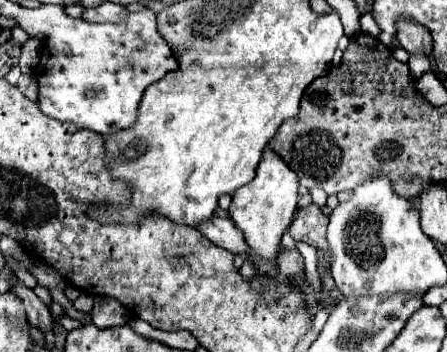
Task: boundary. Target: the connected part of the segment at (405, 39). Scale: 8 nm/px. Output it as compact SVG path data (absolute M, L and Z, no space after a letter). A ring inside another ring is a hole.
M399 17L397 21L397 41L407 53L431 53L431 33L427 27L421 23L409 19L409 17Z

